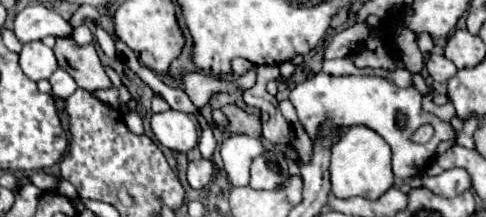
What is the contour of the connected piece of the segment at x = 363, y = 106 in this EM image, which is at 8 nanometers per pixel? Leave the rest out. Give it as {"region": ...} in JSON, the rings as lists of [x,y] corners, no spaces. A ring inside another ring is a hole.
{"region":[[[318,73],[302,83],[298,83],[290,91],[290,101],[296,107],[298,119],[304,125],[306,133],[316,139],[320,125],[326,117],[334,121],[334,125],[342,131],[350,125],[366,125],[374,129],[392,149],[392,169],[398,179],[410,179],[426,169],[426,165],[434,159],[436,147],[444,139],[454,139],[456,133],[448,121],[442,121],[434,113],[426,113],[422,109],[422,95],[420,91],[410,87],[396,87],[384,77],[356,77],[356,75],[344,75],[334,77],[326,73]],[[398,115],[404,117],[404,127],[398,125]],[[430,123],[434,127],[434,137],[426,145],[414,145],[410,141],[410,135],[420,127]]]}

